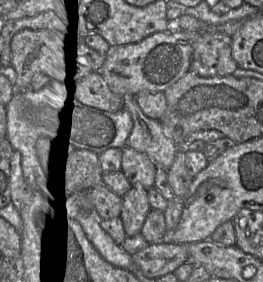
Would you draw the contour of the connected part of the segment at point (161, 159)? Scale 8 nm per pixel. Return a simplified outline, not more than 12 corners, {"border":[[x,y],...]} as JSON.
{"border":[[133,95],[122,100],[133,121],[127,146],[167,171],[178,148]]}

